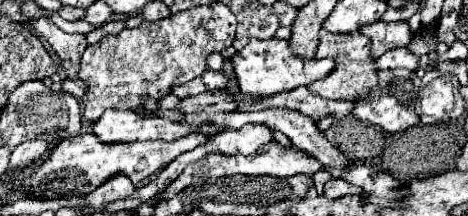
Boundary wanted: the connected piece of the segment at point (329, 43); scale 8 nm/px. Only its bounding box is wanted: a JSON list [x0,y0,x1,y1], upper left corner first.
[308,30,376,100]

